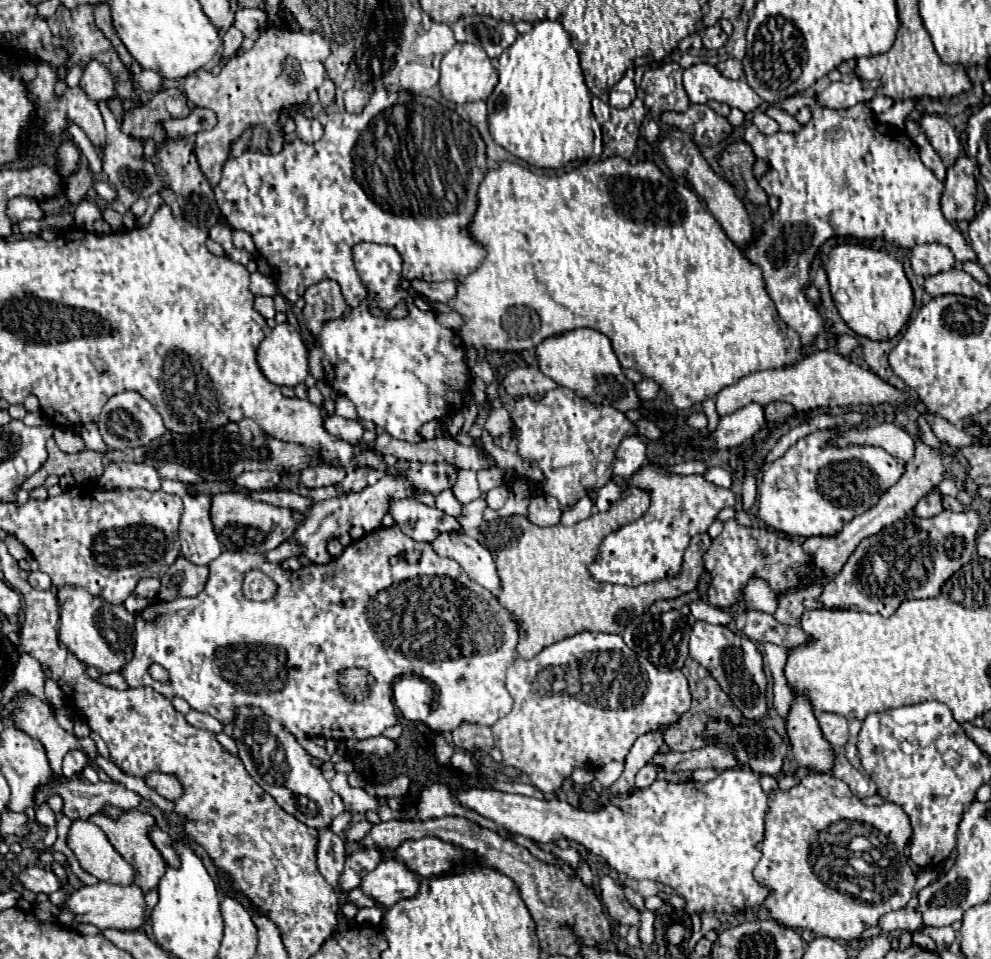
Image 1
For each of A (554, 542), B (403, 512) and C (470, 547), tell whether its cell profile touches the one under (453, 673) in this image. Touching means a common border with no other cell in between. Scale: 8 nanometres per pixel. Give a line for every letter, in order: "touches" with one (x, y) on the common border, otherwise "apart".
A: touches (516, 619)
B: touches (410, 536)
C: touches (463, 570)

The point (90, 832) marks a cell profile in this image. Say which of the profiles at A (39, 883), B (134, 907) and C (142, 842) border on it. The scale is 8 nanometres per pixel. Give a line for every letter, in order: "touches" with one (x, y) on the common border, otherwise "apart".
A: apart
B: touches (116, 884)
C: touches (115, 848)

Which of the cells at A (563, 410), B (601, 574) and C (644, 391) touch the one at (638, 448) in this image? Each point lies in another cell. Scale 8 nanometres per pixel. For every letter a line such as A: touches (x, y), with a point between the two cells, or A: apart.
A: touches (615, 451)
B: touches (638, 470)
C: apart

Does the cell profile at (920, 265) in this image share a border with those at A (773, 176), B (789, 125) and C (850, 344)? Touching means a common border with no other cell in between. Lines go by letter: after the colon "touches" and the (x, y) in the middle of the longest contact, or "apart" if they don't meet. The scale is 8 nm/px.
A: touches (941, 244)
B: apart
C: apart

